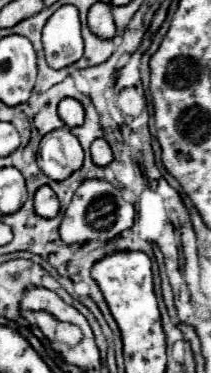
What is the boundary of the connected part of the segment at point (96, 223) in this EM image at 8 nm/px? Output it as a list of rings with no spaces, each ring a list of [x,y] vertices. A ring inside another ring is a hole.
[[[87,180],[77,188],[69,208],[63,214],[63,222],[59,228],[61,240],[65,244],[85,244],[85,242],[109,242],[121,232],[129,230],[135,220],[135,208],[131,202],[123,200],[121,190],[103,180]]]

